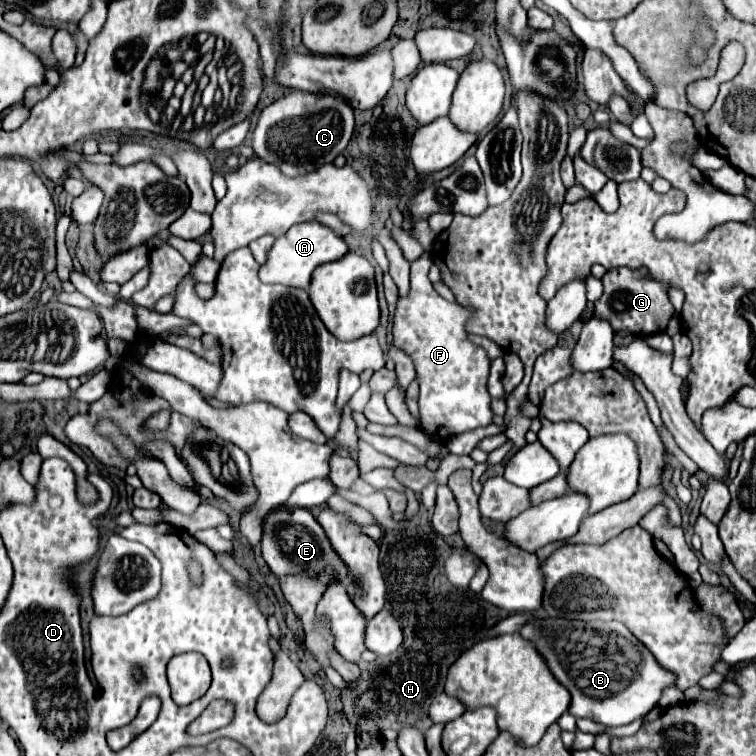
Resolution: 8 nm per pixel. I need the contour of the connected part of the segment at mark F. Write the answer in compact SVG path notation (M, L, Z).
M430 254L412 262L410 292L400 298L394 314L394 346L400 346L415 366L420 382L420 430L432 444L448 444L450 438L492 424L490 394L486 390L490 360L486 352L468 340L464 330L470 312L458 302L444 300L432 286L428 270Z

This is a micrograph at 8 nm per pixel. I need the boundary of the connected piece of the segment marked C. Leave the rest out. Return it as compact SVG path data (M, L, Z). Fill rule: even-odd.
M292 90L262 110L252 134L252 148L258 158L278 164L286 176L300 176L334 162L344 152L354 132L354 110L334 94L308 94Z

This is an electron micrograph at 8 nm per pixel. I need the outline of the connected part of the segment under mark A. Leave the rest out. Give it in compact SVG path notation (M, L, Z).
M312 220L312 222L302 222L294 224L284 236L280 236L268 256L268 262L260 268L260 280L266 284L284 284L284 286L294 286L294 288L310 288L310 276L316 266L326 264L326 262L336 262L348 252L346 242L342 236L332 232L328 226Z

